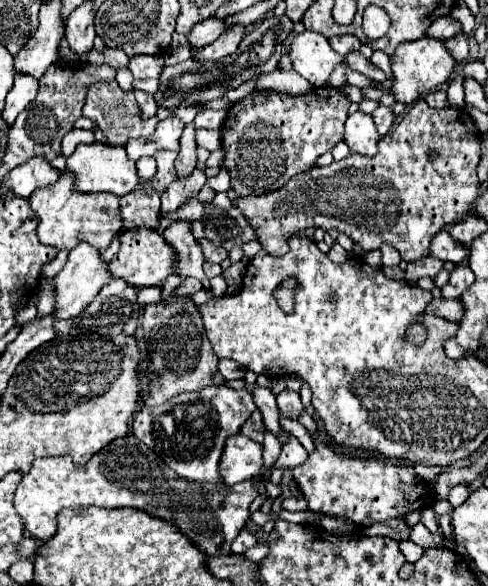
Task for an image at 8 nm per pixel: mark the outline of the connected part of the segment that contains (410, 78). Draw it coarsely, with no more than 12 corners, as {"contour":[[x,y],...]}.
{"contour":[[443,40],[403,42],[391,56],[395,102],[445,84],[455,60]]}

